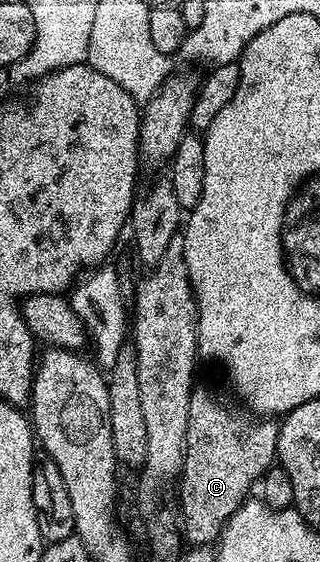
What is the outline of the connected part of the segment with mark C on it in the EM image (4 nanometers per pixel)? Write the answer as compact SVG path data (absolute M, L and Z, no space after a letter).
M195 388L190 392L190 403L188 404L188 424L186 425L186 445L184 447L184 453L182 455L182 468L180 471L180 477L176 482L176 490L178 486L178 506L176 505L177 513L180 515L180 530L184 535L187 543L194 546L204 546L213 543L215 539L222 533L222 527L232 515L238 511L238 507L243 502L247 501L249 492L251 493L252 487L257 483L257 480L265 470L269 470L271 466L275 465L276 455L278 453L278 427L279 423L274 420L259 420L257 417L251 416L249 413L243 412L241 409L229 410L224 403L218 398L213 398L206 390L201 388Z

